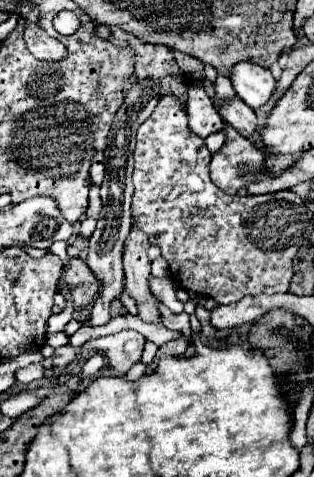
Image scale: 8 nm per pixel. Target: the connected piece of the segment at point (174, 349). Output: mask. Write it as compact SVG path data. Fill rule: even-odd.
M181 336L179 340L169 340L167 344L163 344L157 352L157 357L163 356L163 354L171 354L171 356L183 356L185 350L189 348L189 340L185 336Z

